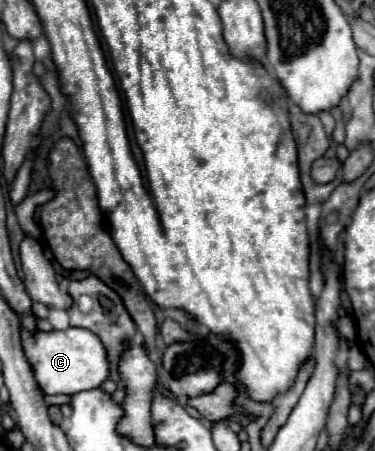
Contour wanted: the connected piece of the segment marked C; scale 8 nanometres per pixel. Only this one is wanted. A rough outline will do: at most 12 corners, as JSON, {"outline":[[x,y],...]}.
{"outline":[[85,328],[23,332],[45,394],[109,378],[107,350]]}

